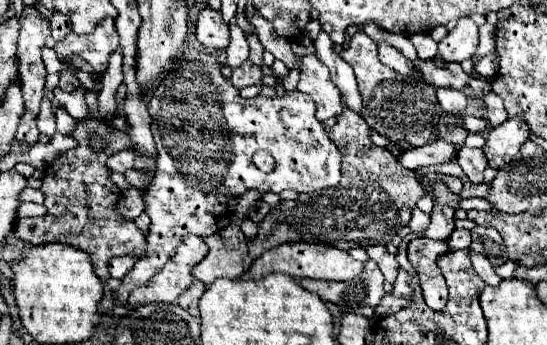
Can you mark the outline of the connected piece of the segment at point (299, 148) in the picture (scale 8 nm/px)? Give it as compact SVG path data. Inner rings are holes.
M189 50L183 58L169 64L159 86L149 96L149 114L151 128L157 148L157 172L151 186L145 190L145 212L151 218L149 236L147 236L147 252L141 260L135 262L127 278L121 280L117 290L117 300L121 306L127 306L127 298L131 290L143 286L151 276L155 276L167 260L177 252L181 238L187 234L195 236L211 236L217 232L217 218L225 212L231 214L235 210L237 198L257 188L259 192L275 192L279 194L285 188L295 192L317 192L329 186L339 184L339 164L341 156L337 154L335 144L329 140L325 128L315 118L315 104L307 94L293 92L285 96L265 98L241 98L239 90L223 78L221 66L215 56L209 56L201 50ZM257 150L267 150L275 158L275 170L265 174L253 164L253 154Z

